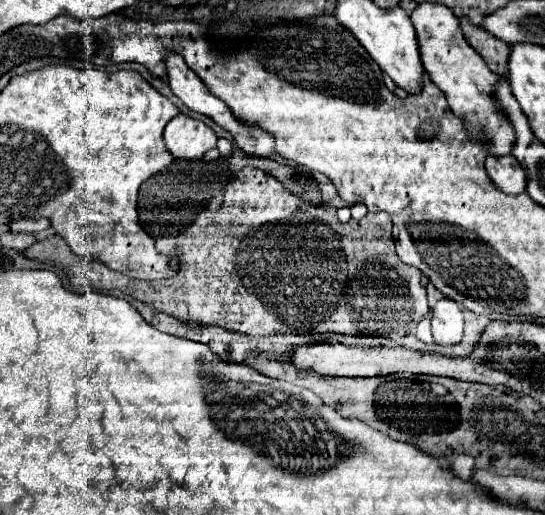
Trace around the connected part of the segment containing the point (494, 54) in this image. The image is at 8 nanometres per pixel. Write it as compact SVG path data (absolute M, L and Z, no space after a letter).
M460 19L460 27L464 33L464 39L486 61L490 71L504 77L508 71L506 63L508 63L508 55L510 55L510 45L496 39L494 35L488 35L488 31L484 31L482 27L468 23L468 19Z

